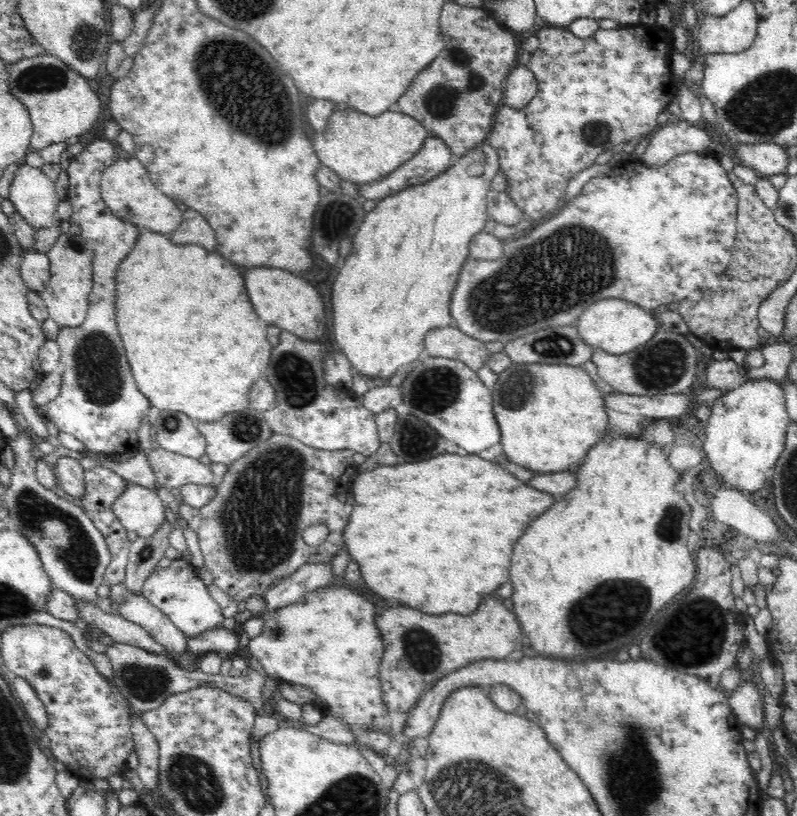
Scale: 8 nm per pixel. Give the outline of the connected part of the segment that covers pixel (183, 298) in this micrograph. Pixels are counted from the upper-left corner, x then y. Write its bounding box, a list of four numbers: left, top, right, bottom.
[115,230,274,423]

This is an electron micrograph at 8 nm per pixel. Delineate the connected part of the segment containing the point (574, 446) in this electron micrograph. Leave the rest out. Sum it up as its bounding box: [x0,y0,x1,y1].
[492,364,610,473]

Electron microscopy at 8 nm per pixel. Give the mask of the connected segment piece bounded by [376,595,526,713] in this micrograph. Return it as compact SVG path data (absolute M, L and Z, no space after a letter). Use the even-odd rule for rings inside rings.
M490 595L482 600L476 612L469 615L456 614L455 612L431 615L418 609L395 604L376 616L376 624L380 626L380 632L388 644L388 648L384 650L384 656L382 656L382 666L380 666L380 670L382 670L380 672L382 697L385 698L384 703L386 703L388 711L403 713L408 713L418 702L422 693L430 689L436 680L444 678L446 674L484 659L507 659L508 654L519 650L526 641L525 633L521 629L515 613L508 610L502 600L496 600Z

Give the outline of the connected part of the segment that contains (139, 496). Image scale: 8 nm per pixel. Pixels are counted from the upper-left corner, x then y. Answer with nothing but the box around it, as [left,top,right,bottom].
[112,482,168,536]

